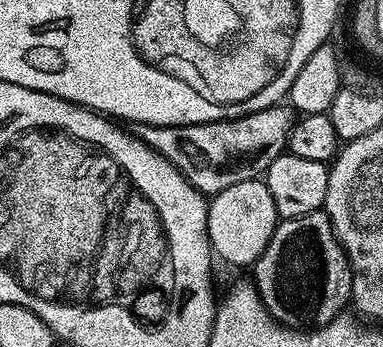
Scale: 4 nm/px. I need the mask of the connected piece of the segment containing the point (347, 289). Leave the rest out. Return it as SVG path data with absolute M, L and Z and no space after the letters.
M325 211L279 220L268 247L252 266L252 280L269 313L283 315L291 327L326 325L354 292L354 272Z

